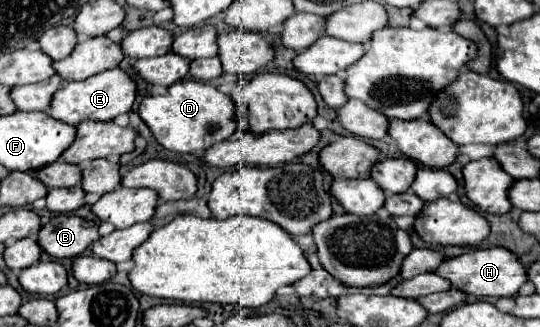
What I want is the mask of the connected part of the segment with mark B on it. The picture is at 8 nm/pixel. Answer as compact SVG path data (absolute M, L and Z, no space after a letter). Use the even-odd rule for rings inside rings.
M57 214L39 230L39 244L53 258L77 258L99 240L99 224L73 216Z

